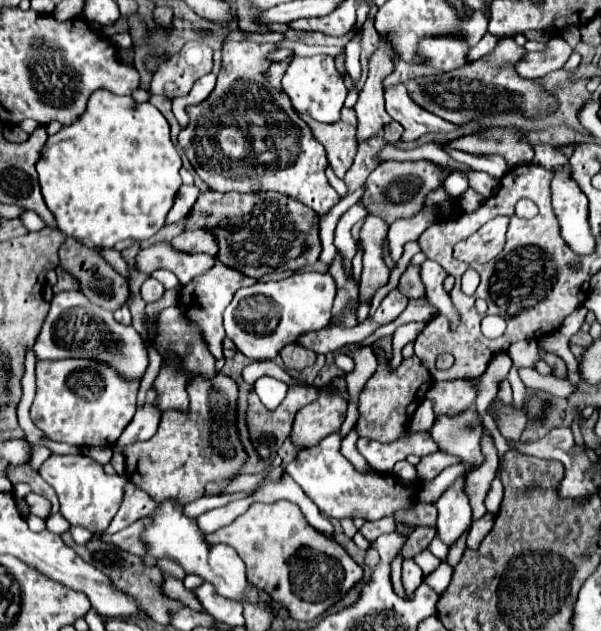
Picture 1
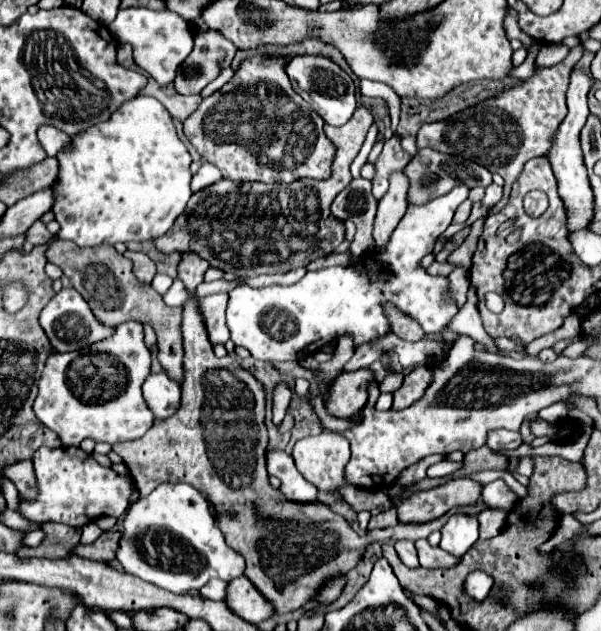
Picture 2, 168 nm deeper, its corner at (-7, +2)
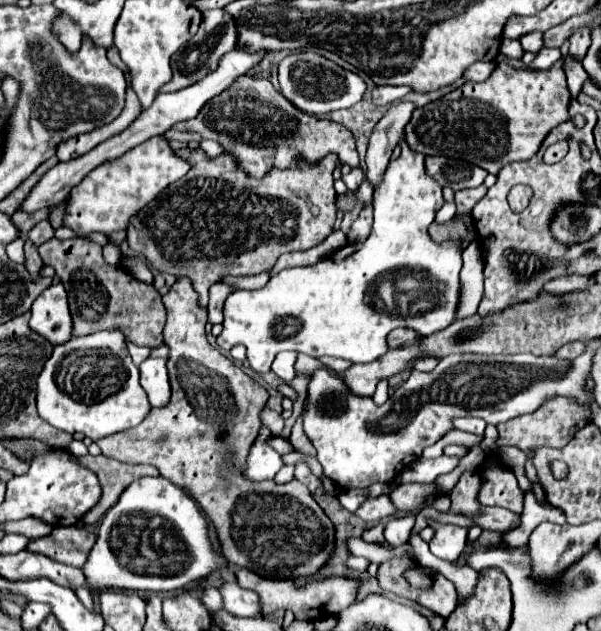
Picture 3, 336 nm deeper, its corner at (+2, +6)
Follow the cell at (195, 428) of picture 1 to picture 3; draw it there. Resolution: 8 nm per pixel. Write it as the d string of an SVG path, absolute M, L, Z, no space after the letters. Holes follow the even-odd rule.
M178 279L178 283L168 291L168 295L162 297L162 301L168 311L164 343L170 347L170 403L160 409L150 409L140 425L96 441L98 447L104 455L120 459L122 463L154 465L162 477L170 479L174 485L190 493L200 509L214 523L222 553L230 563L276 579L318 573L318 569L328 561L334 547L334 525L318 507L306 485L302 485L298 479L292 479L286 485L276 485L274 481L250 483L242 475L244 459L260 431L260 411L268 401L268 391L252 377L248 377L232 359L228 359L208 343L204 331L204 325L208 321L206 309L196 307L196 293L192 291L192 283L188 283L188 279Z

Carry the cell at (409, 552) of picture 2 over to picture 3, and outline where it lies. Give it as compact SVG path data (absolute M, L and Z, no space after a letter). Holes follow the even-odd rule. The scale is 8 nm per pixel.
M404 515L404 517L392 517L386 521L386 529L384 529L384 537L390 545L398 547L404 545L410 537L410 531L416 523L416 515Z

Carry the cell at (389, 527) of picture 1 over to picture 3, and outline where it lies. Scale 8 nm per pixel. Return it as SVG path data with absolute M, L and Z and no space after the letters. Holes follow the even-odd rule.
M378 495L378 497L372 497L372 499L366 499L356 515L366 521L366 523L372 523L372 521L382 521L386 517L392 517L396 513L396 507L392 505L390 497L388 495Z

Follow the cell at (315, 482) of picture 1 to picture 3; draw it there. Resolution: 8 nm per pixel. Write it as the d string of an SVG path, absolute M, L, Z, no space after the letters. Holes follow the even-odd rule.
M272 437L272 439L268 441L268 445L270 445L274 451L278 451L280 455L286 455L286 453L294 451L294 447L292 447L286 439L282 439L282 437Z

